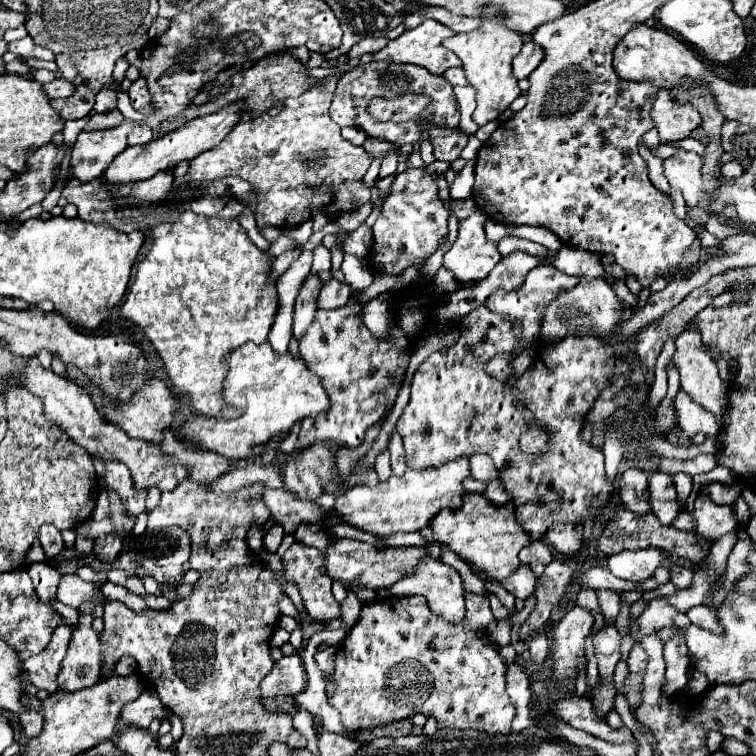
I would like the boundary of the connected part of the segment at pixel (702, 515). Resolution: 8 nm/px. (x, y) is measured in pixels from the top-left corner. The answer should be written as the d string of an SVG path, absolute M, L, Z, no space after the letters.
M703 495L695 499L693 521L695 521L695 535L711 543L737 529L737 517L733 513L733 507L715 505Z

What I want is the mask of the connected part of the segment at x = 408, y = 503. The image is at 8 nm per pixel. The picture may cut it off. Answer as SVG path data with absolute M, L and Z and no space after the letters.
M459 457L437 469L413 471L407 469L401 477L391 475L387 481L381 481L375 487L355 485L345 493L335 495L333 511L343 521L361 531L369 531L375 537L391 537L397 533L419 531L439 513L441 509L457 509L463 499L463 479L469 477L469 459Z

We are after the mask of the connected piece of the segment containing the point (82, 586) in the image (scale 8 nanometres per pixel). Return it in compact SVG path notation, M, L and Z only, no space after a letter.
M63 575L59 581L59 591L57 591L57 601L71 605L71 607L79 607L83 601L97 597L97 603L103 603L105 599L101 597L101 593L97 595L93 589L93 583L87 583L83 579L79 579L77 575Z

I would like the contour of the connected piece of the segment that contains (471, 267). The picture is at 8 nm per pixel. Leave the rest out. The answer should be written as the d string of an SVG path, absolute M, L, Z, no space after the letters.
M473 213L459 221L459 235L451 249L443 255L443 267L447 267L457 281L469 283L485 279L501 259L495 243L487 241L483 225L483 213Z

